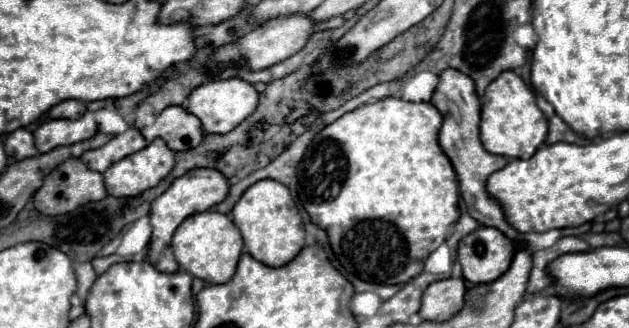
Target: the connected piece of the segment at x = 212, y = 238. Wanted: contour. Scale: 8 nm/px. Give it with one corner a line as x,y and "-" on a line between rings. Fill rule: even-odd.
204,211
190,215
172,237
172,251
182,271
202,279
208,285
218,285
232,279
238,259
242,255
242,235
228,215

